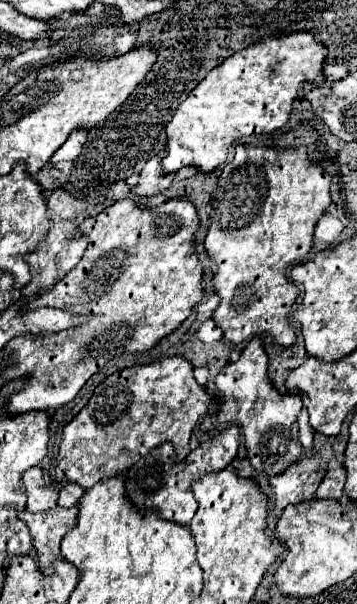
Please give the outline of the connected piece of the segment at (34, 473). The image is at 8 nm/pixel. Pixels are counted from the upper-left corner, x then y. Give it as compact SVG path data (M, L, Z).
M33 466L23 472L23 486L27 494L27 508L31 512L43 512L57 506L57 490L47 486L41 468Z

